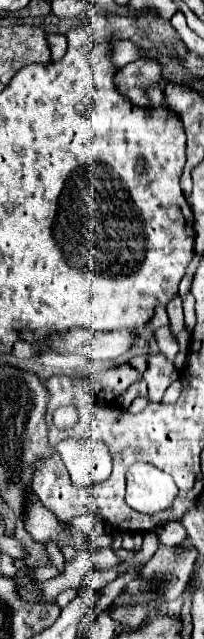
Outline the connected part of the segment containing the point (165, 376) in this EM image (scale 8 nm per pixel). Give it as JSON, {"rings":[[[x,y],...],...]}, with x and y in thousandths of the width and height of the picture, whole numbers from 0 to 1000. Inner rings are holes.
{"rings":[[[725,554],[725,576],[706,582],[706,595],[725,598],[725,626],[784,629],[814,607],[873,595],[863,573],[814,563],[794,554]]]}

